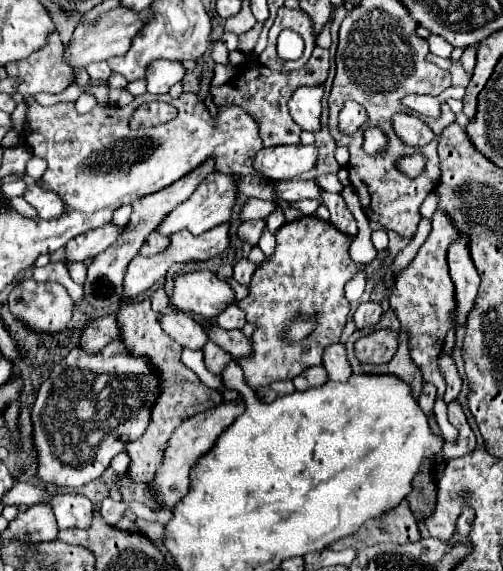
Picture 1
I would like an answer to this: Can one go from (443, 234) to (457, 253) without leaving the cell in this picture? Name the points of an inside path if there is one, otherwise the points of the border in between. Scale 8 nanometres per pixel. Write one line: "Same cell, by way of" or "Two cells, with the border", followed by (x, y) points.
Two cells, with the border (457, 327), (455, 319), (457, 308), (456, 287), (449, 273), (447, 251), (461, 231)

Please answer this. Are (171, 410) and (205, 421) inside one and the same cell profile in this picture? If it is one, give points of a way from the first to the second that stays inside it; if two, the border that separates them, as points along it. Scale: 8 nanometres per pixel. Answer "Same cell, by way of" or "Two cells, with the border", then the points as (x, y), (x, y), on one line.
Two cells, with the border (150, 484), (153, 482), (161, 463), (164, 461), (165, 451), (176, 428), (182, 422), (188, 420), (188, 418), (200, 412), (215, 409), (224, 400)

